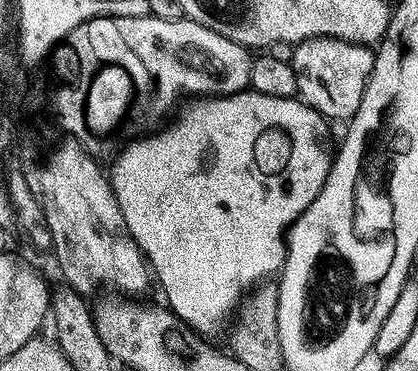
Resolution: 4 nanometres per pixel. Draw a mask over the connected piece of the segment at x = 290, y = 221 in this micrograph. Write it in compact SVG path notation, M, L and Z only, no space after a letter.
M250 89L246 91L239 91L235 95L220 95L218 97L199 97L191 103L183 112L179 115L179 120L176 121L172 127L164 126L162 129L156 130L154 133L144 134L142 137L136 137L126 144L127 148L120 150L118 154L114 156L113 162L109 167L109 178L111 181L111 188L113 193L117 197L117 205L121 205L121 217L125 217L125 225L127 226L127 232L133 237L133 241L137 241L137 245L143 251L143 254L147 257L147 262L153 272L154 278L157 283L163 286L163 295L166 306L171 310L173 314L180 319L182 323L187 324L192 331L198 333L203 337L211 337L214 331L219 330L223 322L227 319L227 314L234 312L236 308L240 306L241 300L254 288L256 285L262 284L271 274L274 276L276 272L283 266L283 261L287 257L287 244L285 240L288 238L291 226L297 221L297 217L301 217L301 213L305 213L305 209L309 209L309 205L313 201L313 197L317 197L317 193L321 193L321 185L325 185L325 177L329 173L331 168L331 160L333 158L333 143L331 147L331 139L327 136L327 126L329 126L328 120L314 110L303 99L296 97L294 99L286 99L285 97L269 97L265 93L257 93Z

